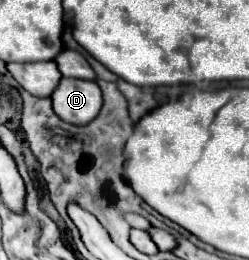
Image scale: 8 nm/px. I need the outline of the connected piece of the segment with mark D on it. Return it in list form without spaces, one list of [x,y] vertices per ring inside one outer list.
[[[62,78],[50,98],[54,112],[72,124],[88,124],[102,104],[102,92],[94,80]]]

